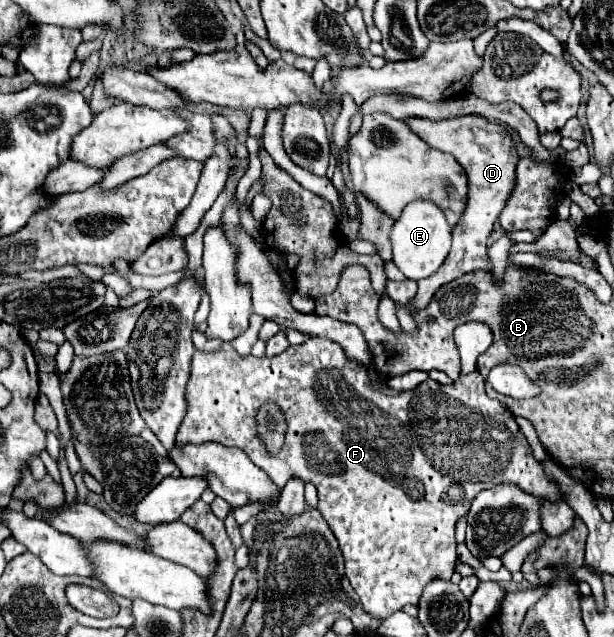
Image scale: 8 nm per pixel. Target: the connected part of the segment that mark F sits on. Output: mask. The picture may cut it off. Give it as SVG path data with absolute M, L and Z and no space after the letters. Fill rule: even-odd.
M306 341L306 343L302 343L302 345L290 345L290 347L288 347L288 349L286 349L286 351L282 351L282 353L280 353L280 355L274 355L274 357L264 357L264 359L258 359L258 361L256 361L256 363L252 363L252 355L248 355L248 357L242 357L242 355L238 355L238 353L236 353L236 349L234 349L234 347L232 347L232 345L230 345L230 343L224 343L224 345L222 345L222 347L220 347L220 349L218 349L218 351L214 351L214 353L208 353L208 351L196 351L196 353L194 353L194 359L192 359L192 373L190 373L190 381L188 381L188 387L186 387L186 401L188 401L188 413L186 413L186 417L184 417L184 421L182 421L182 425L180 425L180 429L178 429L178 435L176 435L176 443L178 443L178 445L186 445L186 443L194 443L194 445L198 445L198 443L206 443L206 441L216 441L216 443L222 443L222 445L228 445L228 447L238 447L238 449L242 449L242 451L244 451L244 453L246 453L246 455L247 455L247 456L248 456L248 457L250 457L250 459L252 459L252 461L254 461L254 463L256 463L256 465L258 465L258 467L260 467L260 469L264 469L264 471L266 471L266 473L268 473L268 477L270 477L270 479L272 479L272 481L274 481L274 483L278 483L278 487L280 487L280 489L284 489L284 485L286 485L286 483L288 483L288 481L290 481L290 479L294 479L294 477L298 477L298 479L302 479L302 481L304 481L304 483L314 483L314 485L316 485L316 489L318 489L318 499L320 499L320 503L318 503L318 511L320 511L320 513L322 513L322 515L324 515L324 517L326 517L326 521L328 521L328 525L330 525L330 529L332 529L332 531L334 531L334 535L336 535L336 539L338 539L338 543L340 543L340 547L342 547L342 555L344 555L344 561L346 561L346 577L348 577L348 579L350 579L350 585L352 585L352 587L354 587L354 591L356 591L356 593L358 593L358 597L360 597L360 601L362 601L362 605L364 605L364 609L366 609L366 611L368 611L368 613L370 613L370 615L374 615L374 617L378 617L378 619L386 619L386 617L390 617L390 615L392 615L392 613L396 613L396 611L400 611L400 609L402 609L402 607L404 607L404 605L406 605L406 603L412 603L412 605L418 605L418 599L420 599L420 593L422 593L422 589L424 589L424 587L426 587L426 585L428 585L428 583L430 583L430 581L432 581L432 579L436 579L436 577L438 577L438 579L450 579L450 577L452 577L452 573L454 573L454 563L456 563L456 541L454 541L454 525L456 525L456 519L458 519L458 517L462 517L462 515L466 515L466 513L468 513L468 509L470 509L470 503L472 503L472 501L474 501L474 497L476 497L476 495L478 495L478 493L480 493L480 491L484 491L484 489L490 489L490 487L496 487L496 485L504 485L504 483L512 483L512 485L516 485L516 487L518 487L518 489L522 489L522 491L526 491L526 493L528 493L528 495L534 495L534 496L537 496L537 497L540 497L540 498L547 498L547 499L549 499L549 500L551 500L551 501L560 501L560 500L563 500L563 501L564 501L564 497L563 497L563 495L562 495L562 494L561 494L561 493L560 493L560 491L558 491L558 487L556 487L556 485L554 485L554 483L552 483L552 481L550 481L550 479L548 479L548 477L546 477L546 475L544 475L544 471L542 471L542 465L540 465L540 463L538 463L538 461L536 461L536 459L534 459L534 457L520 457L520 455L528 455L528 453L520 453L520 445L522 445L522 443L524 443L524 439L520 439L520 437L522 437L522 435L516 435L516 421L514 421L514 415L512 415L512 411L510 411L510 409L508 409L508 407L506 407L506 405L504 405L504 403L500 403L500 401L496 401L496 399L490 399L490 397L488 397L488 395L486 395L486 391L484 391L484 379L482 379L482 375L478 375L478 371L474 371L474 373L468 373L468 375L460 375L460 379L458 379L458 381L454 381L454 383L452 383L452 385L440 385L440 383L436 383L436 381L432 381L432 379L426 379L426 381L424 381L424 383L420 383L420 385L418 385L418 387L414 387L414 389L410 389L410 391L394 391L394 389L390 389L390 387L388 387L388 385L378 385L378 383L372 383L372 381L368 381L368 379L370 379L370 375L368 375L368 369L366 369L366 367L362 367L362 365L360 365L360 363L358 363L358 361L354 361L354 359L350 359L350 357L346 357L346 353L344 353L344 349L342 349L342 347L340 347L340 345L338 345L338 343L330 343L330 341ZM265 403L266 403L266 405L268 405L268 403L274 403L274 405L278 405L278 407L280 407L280 411L282 411L282 415L284 415L284 417L286 417L286 421L288 421L288 431L286 431L286 437L284 437L284 445L282 445L282 451L280 451L280 453L278 453L278 455L268 455L268 451L266 451L266 447L264 447L264 443L262 443L262 439L260 439L260 437L258 437L258 431L256 431L256 413L258 413L258 410L259 410L259 408L260 408L260 406L262 406L262 404L263 404L263 405L264 405L264 404L265 404ZM410 481L412 481L412 485L414 485L414 483L416 483L416 481L418 481L418 483L416 483L416 485L420 485L420 487L422 487L422 491L420 491L420 489L418 489L418 491L416 491L416 489L412 489L412 487L410 487Z

